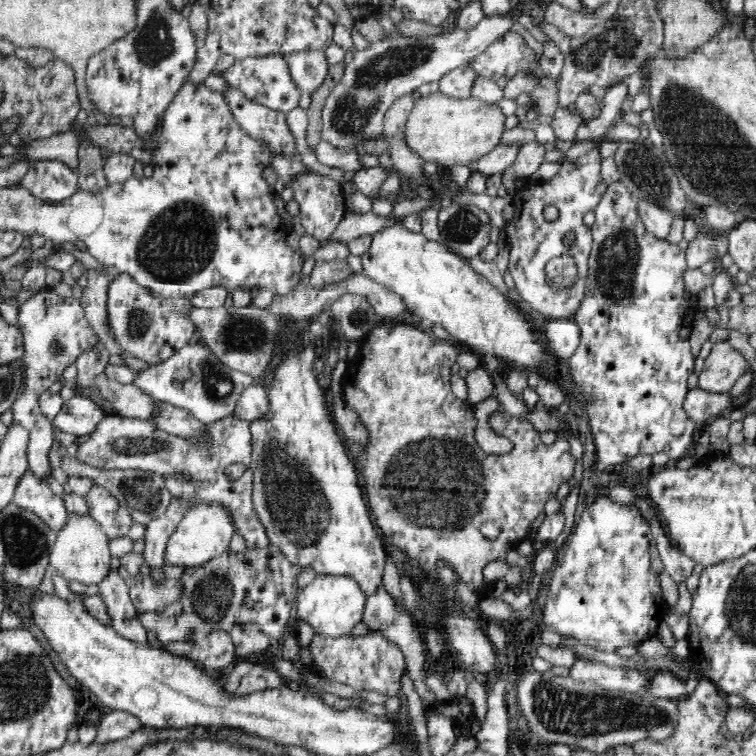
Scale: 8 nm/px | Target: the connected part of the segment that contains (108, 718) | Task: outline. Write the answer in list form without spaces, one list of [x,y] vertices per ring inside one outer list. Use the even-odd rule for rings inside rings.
[[[113,710],[106,713],[97,725],[97,734],[94,742],[111,743],[130,736],[142,728],[142,721],[129,712]]]

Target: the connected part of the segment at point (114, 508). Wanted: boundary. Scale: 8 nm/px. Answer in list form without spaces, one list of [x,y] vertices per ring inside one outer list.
[[[94,484],[85,495],[89,514],[100,524],[108,538],[128,535],[133,518],[107,488]]]

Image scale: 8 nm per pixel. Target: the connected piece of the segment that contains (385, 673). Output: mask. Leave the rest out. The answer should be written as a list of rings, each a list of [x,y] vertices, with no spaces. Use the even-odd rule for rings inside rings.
[[[371,634],[364,638],[350,640],[347,638],[331,639],[324,635],[315,635],[309,645],[314,661],[314,672],[324,674],[327,679],[334,682],[348,684],[352,688],[362,691],[376,691],[387,696],[397,696],[400,689],[400,678],[407,672],[405,658],[401,649],[391,641],[385,639],[381,634]]]

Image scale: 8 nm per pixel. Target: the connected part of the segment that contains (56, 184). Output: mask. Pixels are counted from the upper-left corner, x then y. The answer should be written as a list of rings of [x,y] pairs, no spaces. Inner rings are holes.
[[[56,160],[34,161],[17,186],[48,204],[59,203],[79,190],[78,174]]]

